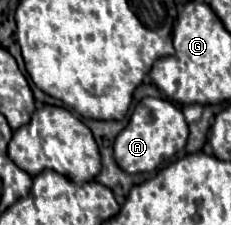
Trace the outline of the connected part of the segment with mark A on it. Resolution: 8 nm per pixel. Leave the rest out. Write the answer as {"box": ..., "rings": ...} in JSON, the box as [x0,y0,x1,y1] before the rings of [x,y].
{"box":[113,98,189,174],"rings":[[[143,98],[135,106],[127,128],[123,128],[123,132],[115,140],[115,146],[113,146],[115,160],[119,168],[127,174],[153,172],[163,160],[183,150],[187,138],[189,138],[187,122],[175,104],[171,104],[169,100],[161,100],[161,98]]]}

